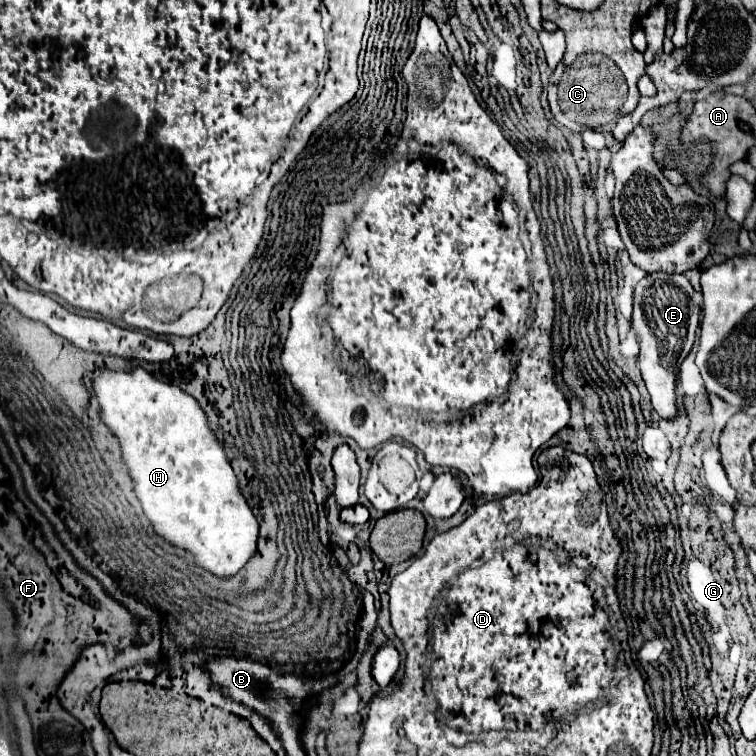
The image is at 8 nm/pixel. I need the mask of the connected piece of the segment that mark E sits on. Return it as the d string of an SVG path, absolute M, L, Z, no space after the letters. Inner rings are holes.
M653 273L639 281L635 287L635 309L633 309L633 325L641 339L641 355L639 369L647 391L651 395L653 409L659 417L671 421L679 417L681 407L677 407L679 399L675 393L677 375L683 359L689 355L691 345L695 341L695 329L699 325L701 307L691 299L693 287L683 275L667 275Z

